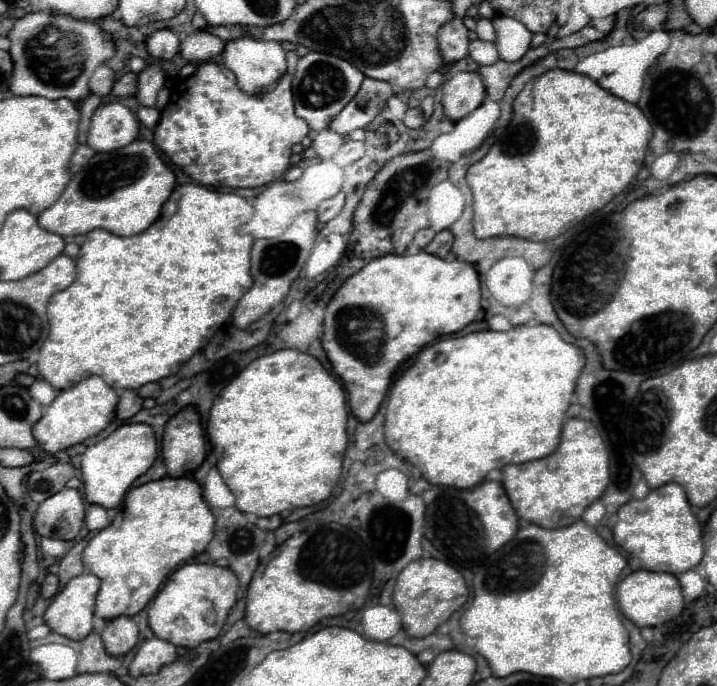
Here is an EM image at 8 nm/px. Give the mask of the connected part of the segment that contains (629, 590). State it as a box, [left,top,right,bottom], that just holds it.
[616,569,684,627]

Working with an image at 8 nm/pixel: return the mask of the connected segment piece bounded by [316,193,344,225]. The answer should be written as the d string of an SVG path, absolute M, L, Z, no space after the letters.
M338 193L336 197L322 201L322 203L318 205L318 209L316 209L316 213L318 213L318 221L320 221L322 225L328 223L330 219L334 219L334 217L340 213L342 207L344 207L344 193Z

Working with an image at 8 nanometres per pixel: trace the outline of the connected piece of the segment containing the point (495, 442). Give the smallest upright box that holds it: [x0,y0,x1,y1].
[386,325,584,489]

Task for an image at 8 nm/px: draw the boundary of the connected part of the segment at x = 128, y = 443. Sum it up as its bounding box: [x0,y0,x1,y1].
[80,423,158,509]

